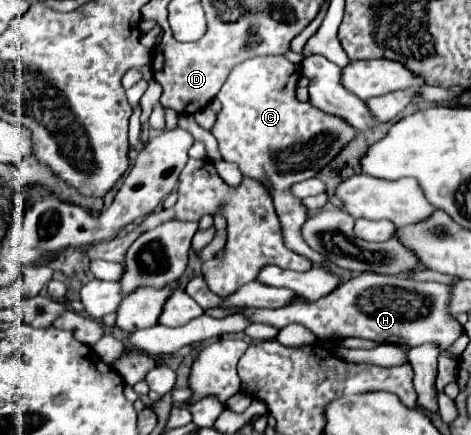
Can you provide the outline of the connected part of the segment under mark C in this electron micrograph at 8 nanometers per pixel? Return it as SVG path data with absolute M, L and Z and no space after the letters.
M280 55L252 57L238 63L218 93L222 111L210 133L216 137L224 161L236 163L244 177L268 183L282 225L284 245L312 263L324 265L326 259L312 251L300 235L302 223L306 221L306 207L300 199L292 197L290 185L314 177L356 133L346 121L326 115L310 103L296 101L294 89L298 77L300 65L294 65Z

